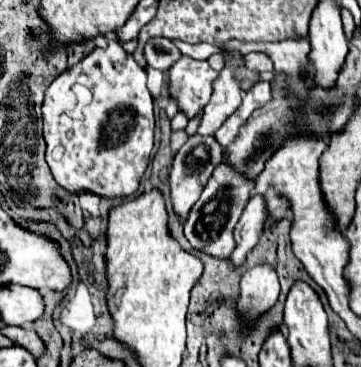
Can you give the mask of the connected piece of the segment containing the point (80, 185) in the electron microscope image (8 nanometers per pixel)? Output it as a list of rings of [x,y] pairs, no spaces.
[[[114,33],[108,35],[110,43],[106,49],[94,49],[88,57],[84,57],[80,63],[76,63],[74,67],[66,69],[60,77],[56,77],[52,81],[52,85],[46,89],[44,93],[44,101],[42,101],[42,119],[44,119],[44,139],[46,139],[46,161],[50,167],[50,173],[54,177],[54,181],[64,187],[70,193],[94,193],[98,197],[130,197],[138,191],[140,187],[140,179],[150,163],[150,153],[154,147],[154,101],[150,97],[150,91],[146,87],[146,71],[142,67],[138,67],[138,63],[134,61],[132,55],[128,55],[122,45],[116,41]]]

